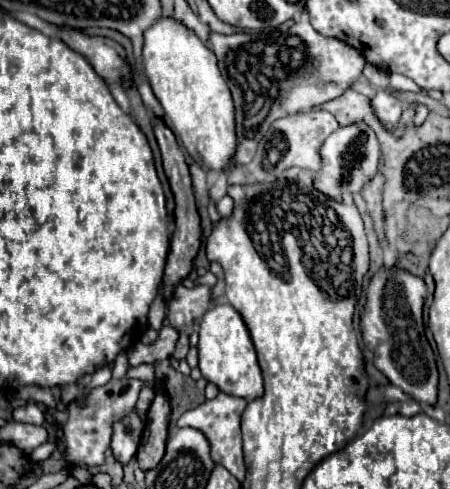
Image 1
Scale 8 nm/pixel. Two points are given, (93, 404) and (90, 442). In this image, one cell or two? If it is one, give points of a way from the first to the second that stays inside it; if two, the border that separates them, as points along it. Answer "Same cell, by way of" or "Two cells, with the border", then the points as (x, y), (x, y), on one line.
Same cell, by way of (79, 436)

